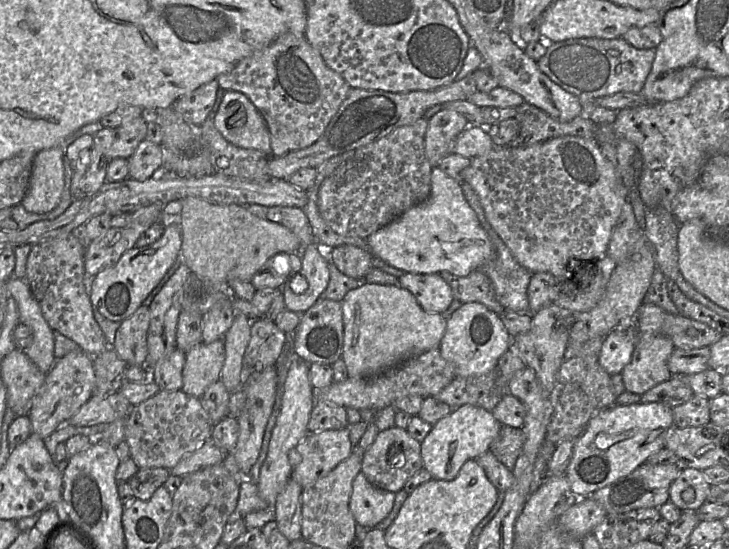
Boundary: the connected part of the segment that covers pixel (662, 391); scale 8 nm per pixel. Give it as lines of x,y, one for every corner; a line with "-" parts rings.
673,376
641,395
640,403
663,403
675,408
687,402
694,392
683,377

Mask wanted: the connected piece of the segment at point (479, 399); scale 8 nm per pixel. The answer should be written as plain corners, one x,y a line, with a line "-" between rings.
496,366
487,374
455,378
435,398
452,409
473,405
493,412
503,396
504,393
498,385

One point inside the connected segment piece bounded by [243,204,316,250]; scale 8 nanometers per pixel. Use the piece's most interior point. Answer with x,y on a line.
294,218

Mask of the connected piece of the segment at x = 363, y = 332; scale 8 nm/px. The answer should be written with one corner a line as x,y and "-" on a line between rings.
362,283
341,301
344,360
349,378
377,375
409,358
439,348
447,320
421,308
414,296
400,285

